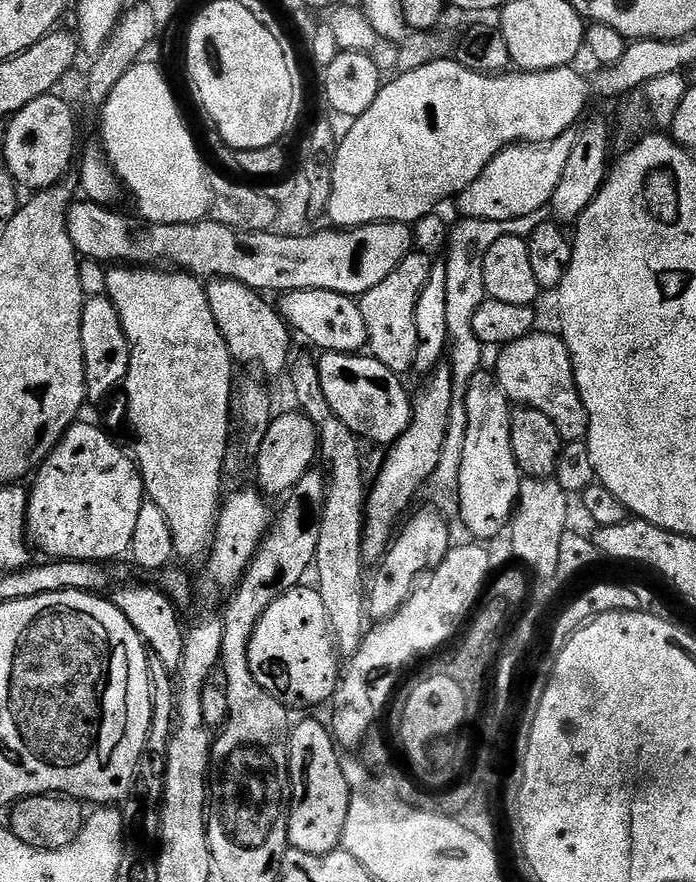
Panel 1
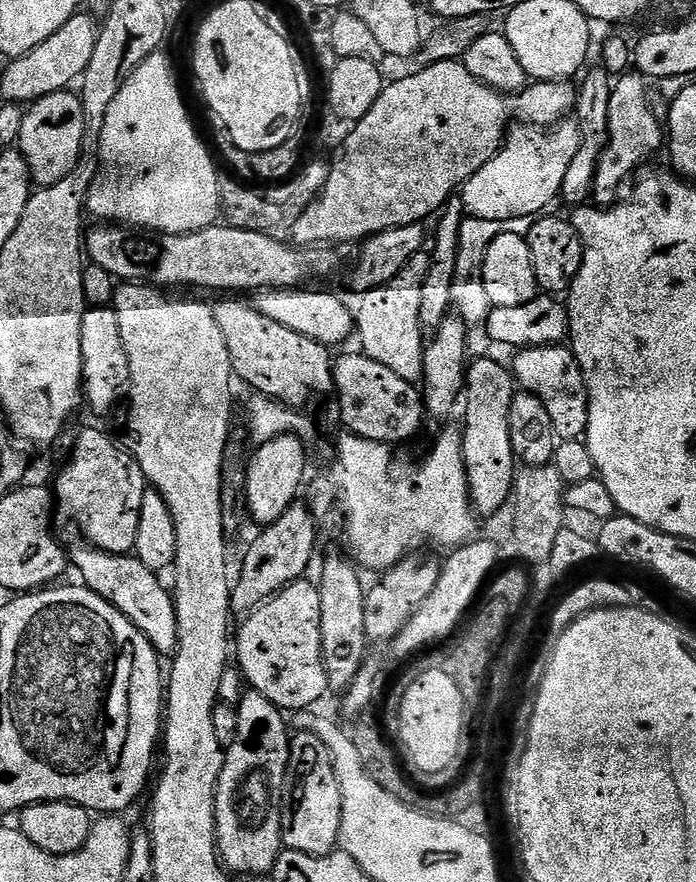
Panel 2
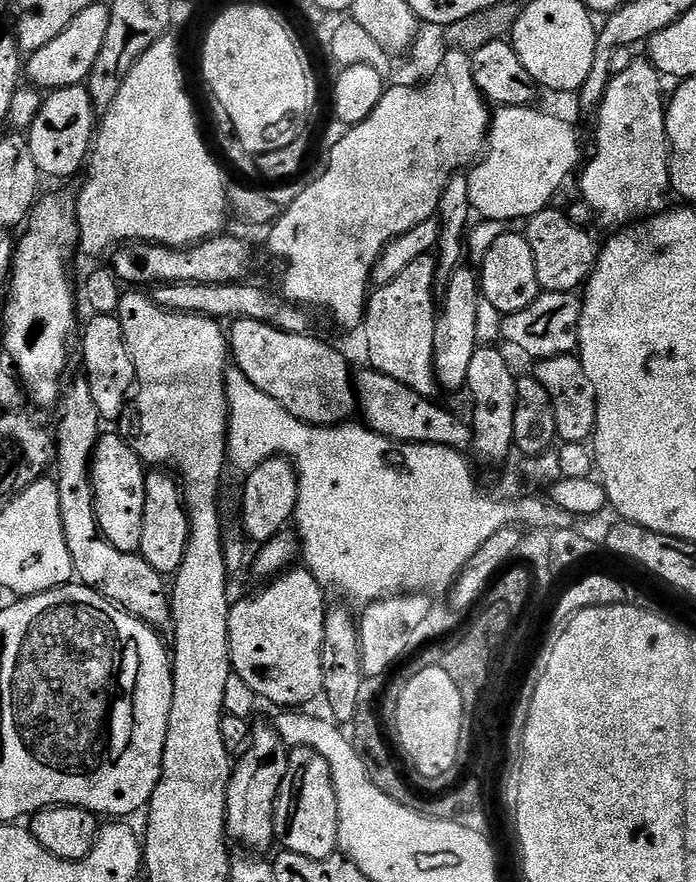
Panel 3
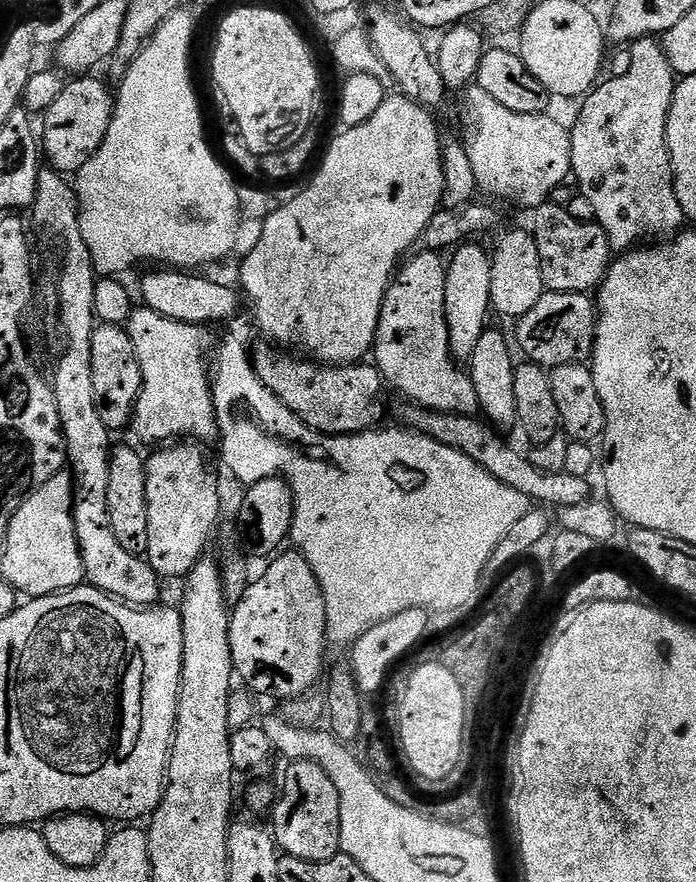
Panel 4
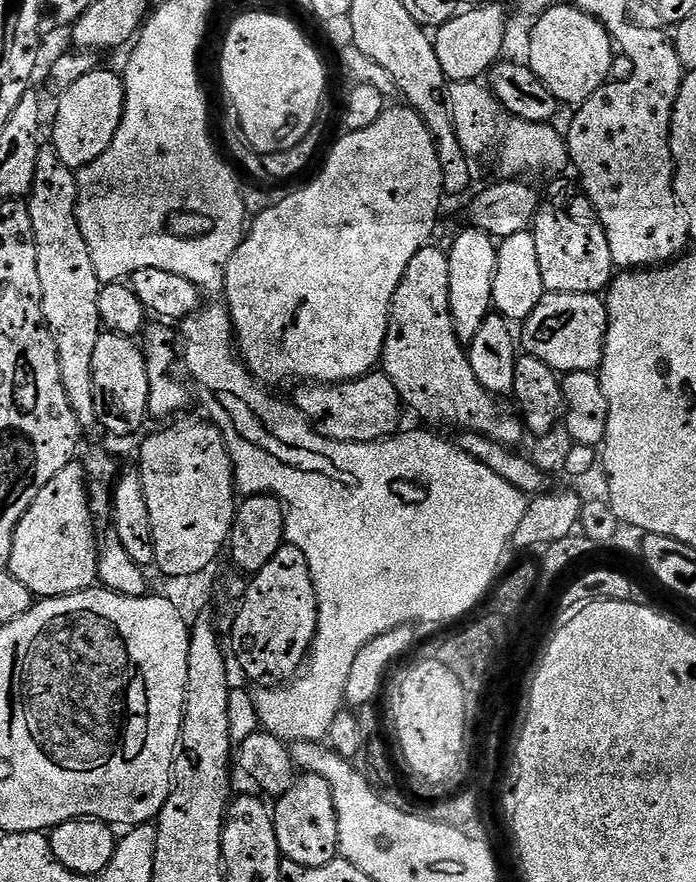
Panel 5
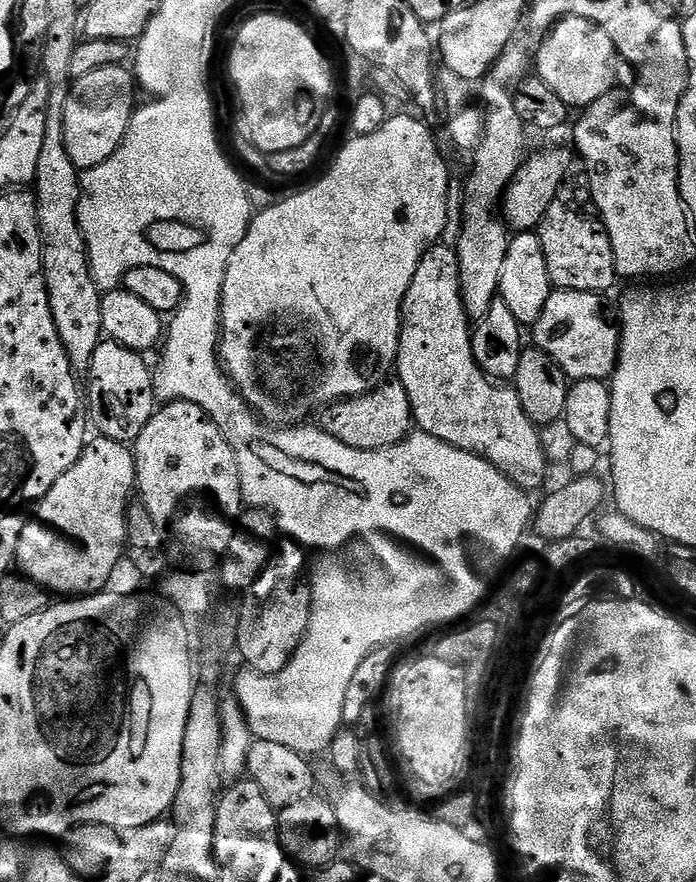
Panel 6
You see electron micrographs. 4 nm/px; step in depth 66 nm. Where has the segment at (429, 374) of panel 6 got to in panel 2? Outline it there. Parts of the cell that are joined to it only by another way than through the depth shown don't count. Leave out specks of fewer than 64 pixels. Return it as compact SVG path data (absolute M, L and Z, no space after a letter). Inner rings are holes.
M427 251L410 258L410 262L393 280L363 293L360 312L358 308L355 313L355 331L364 347L361 348L363 355L374 358L374 362L382 362L382 366L394 370L398 378L406 378L410 382L419 381L424 375L426 329L420 324L420 311L422 282L426 282L429 266L430 255Z

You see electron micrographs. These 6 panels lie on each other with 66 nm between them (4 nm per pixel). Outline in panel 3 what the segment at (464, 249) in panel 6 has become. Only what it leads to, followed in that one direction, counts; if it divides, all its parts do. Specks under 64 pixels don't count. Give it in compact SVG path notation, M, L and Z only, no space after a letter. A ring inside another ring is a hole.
M462 266L450 278L450 286L442 294L442 307L438 312L434 334L434 370L436 383L441 389L456 392L465 387L470 374L470 362L474 359L478 338L479 304L482 299L480 277L468 266Z

